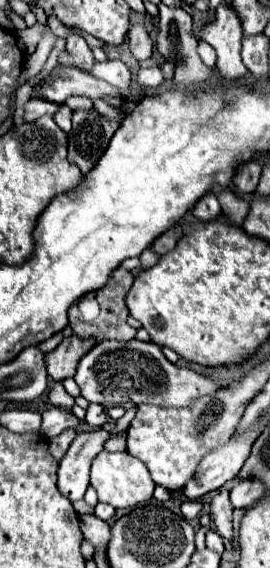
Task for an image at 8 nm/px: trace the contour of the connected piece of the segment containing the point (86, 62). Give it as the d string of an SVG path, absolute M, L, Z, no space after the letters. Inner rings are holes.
M70 34L66 38L66 50L72 54L72 60L78 68L90 68L94 62L92 50L88 48L86 40L80 34Z

